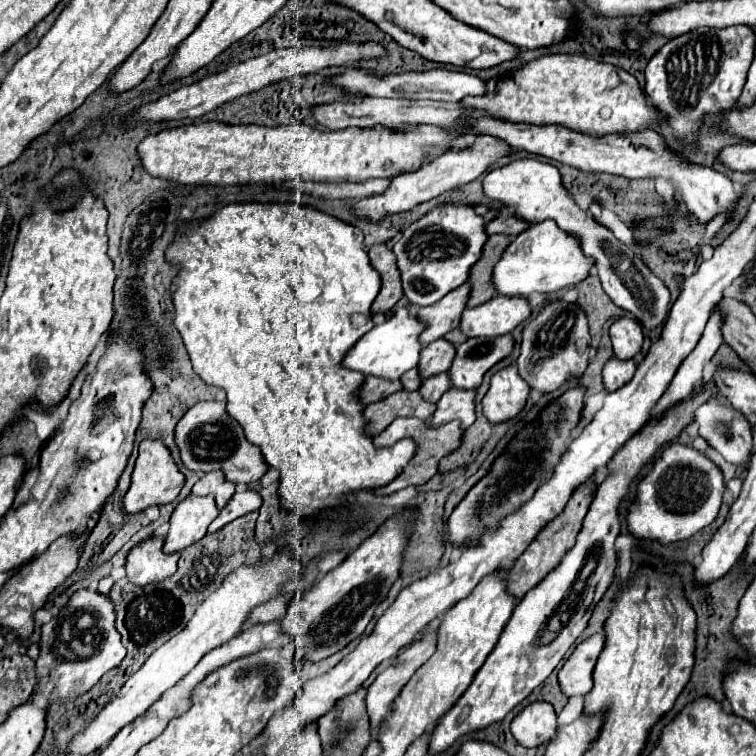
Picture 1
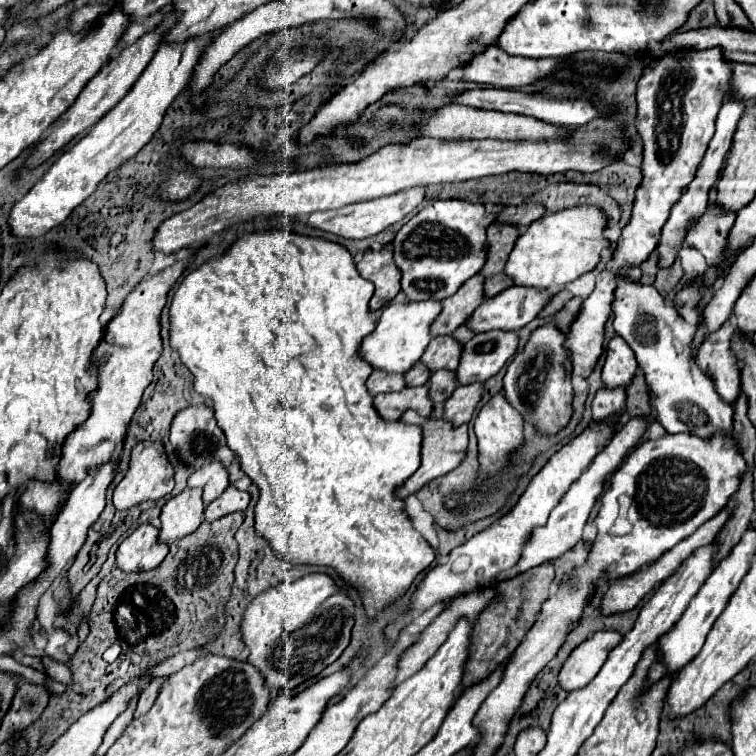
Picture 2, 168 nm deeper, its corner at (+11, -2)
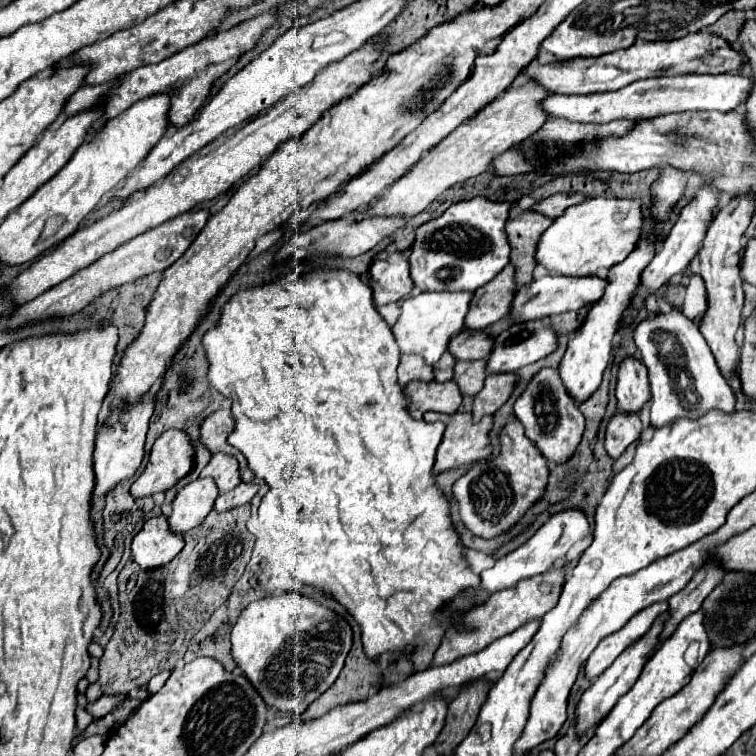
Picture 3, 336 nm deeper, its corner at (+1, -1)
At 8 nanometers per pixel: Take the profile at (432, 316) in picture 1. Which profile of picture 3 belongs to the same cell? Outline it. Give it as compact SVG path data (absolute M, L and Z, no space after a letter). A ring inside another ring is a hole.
M506 265L490 283L476 289L470 309L466 313L466 329L484 329L508 313L510 301L514 297L514 267Z

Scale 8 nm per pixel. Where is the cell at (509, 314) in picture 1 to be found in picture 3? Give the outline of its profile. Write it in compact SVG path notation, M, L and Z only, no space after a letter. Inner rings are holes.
M544 275L538 281L532 281L530 285L518 287L512 305L510 305L510 319L514 323L526 323L526 321L538 321L556 313L566 313L580 309L584 305L590 305L598 301L604 293L606 279L600 277L558 277L558 275Z

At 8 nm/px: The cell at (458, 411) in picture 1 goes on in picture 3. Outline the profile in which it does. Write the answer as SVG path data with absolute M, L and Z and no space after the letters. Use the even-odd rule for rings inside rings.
M516 373L488 375L482 391L474 395L474 405L472 405L474 421L480 421L484 415L492 415L494 411L498 411L510 397L514 383L516 383Z

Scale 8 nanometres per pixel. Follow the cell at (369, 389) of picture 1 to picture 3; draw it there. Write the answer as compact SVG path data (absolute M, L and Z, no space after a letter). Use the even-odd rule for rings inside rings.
M402 355L400 365L398 365L398 383L406 385L410 381L432 381L434 373L432 367L426 365L426 361L422 361L422 357L414 357L414 355Z

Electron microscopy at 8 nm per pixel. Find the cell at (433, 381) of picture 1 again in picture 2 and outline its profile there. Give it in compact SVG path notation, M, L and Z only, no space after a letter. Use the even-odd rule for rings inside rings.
M436 370L432 374L428 386L430 386L432 402L444 402L444 400L448 400L452 396L452 392L458 386L456 372L452 372L452 370Z

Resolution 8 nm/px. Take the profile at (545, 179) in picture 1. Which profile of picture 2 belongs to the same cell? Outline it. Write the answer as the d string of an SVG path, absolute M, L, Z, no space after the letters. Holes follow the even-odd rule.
M628 278L618 280L612 312L618 336L632 348L638 366L644 372L654 418L668 434L690 432L708 438L714 430L732 430L732 406L716 394L714 382L696 366L692 352L696 326L688 324L654 286L638 284Z

